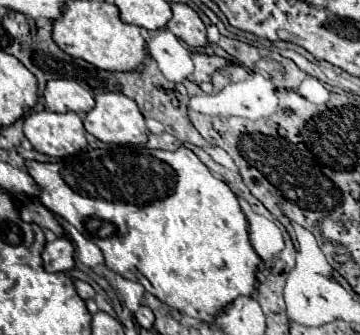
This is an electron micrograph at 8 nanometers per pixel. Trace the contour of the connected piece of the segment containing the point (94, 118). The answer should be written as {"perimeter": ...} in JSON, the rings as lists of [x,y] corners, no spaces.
{"perimeter":[[[101,93],[85,117],[85,129],[103,143],[147,143],[145,119],[133,99],[123,93]]]}

